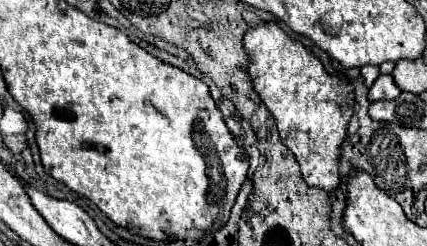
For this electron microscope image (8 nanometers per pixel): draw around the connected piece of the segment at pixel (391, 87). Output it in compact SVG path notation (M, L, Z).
M380 75L372 87L368 89L368 99L370 101L380 101L380 99L396 99L400 95L400 89L396 87L392 75Z

